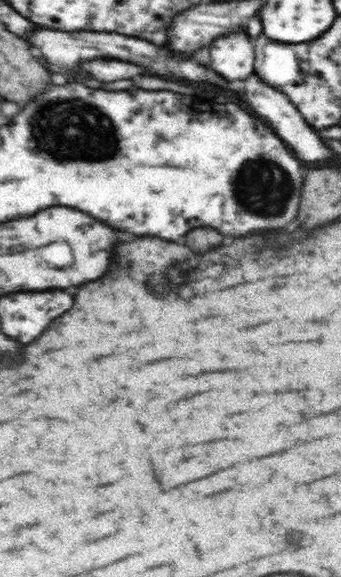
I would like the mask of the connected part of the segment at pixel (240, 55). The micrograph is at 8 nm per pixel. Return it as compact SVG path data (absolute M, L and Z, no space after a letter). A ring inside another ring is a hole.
M246 32L224 35L209 46L209 66L228 82L246 80L255 72L254 46Z

